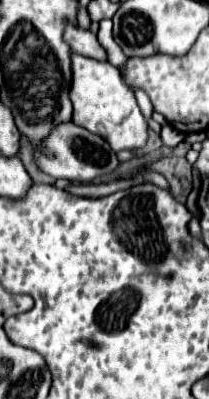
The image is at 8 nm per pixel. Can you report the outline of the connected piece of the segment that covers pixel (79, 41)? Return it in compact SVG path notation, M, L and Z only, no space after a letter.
M81 25L67 27L67 31L63 33L63 39L67 39L67 43L71 43L73 53L93 57L93 59L107 59L105 49L99 45L99 41L91 29L83 29Z

